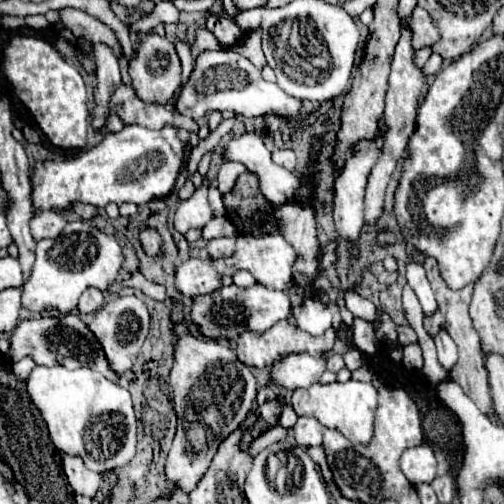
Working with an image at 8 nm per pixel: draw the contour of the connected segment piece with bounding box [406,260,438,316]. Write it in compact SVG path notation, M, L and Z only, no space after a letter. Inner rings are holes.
M410 260L406 262L406 280L408 284L414 288L420 304L422 304L422 310L426 316L432 316L436 310L438 310L438 304L436 304L436 298L434 298L434 292L430 288L430 282L426 278L426 270L422 266L420 260Z

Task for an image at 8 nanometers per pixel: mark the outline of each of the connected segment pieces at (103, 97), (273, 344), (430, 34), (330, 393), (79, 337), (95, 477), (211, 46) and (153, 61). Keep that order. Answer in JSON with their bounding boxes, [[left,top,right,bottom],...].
[[92,44,122,128],[236,320,336,368],[408,6,440,50],[290,382,378,444],[10,314,118,382],[62,454,102,498],[192,30,220,56],[128,34,182,104]]

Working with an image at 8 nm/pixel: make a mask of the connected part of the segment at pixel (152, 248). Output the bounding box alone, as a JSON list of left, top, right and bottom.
[138,226,162,258]

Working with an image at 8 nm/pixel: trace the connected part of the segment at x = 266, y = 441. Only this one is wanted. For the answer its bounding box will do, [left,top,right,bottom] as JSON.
[252,426,288,454]

